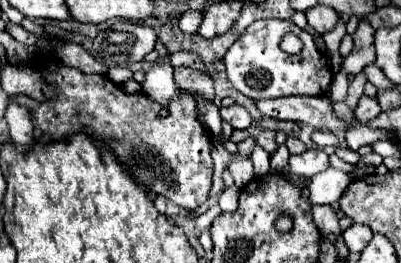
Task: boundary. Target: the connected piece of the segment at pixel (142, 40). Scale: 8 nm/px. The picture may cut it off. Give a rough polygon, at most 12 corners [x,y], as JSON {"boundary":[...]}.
{"boundary":[[121,23],[111,31],[133,35],[125,63],[143,61],[155,49],[157,35],[141,23]]}

